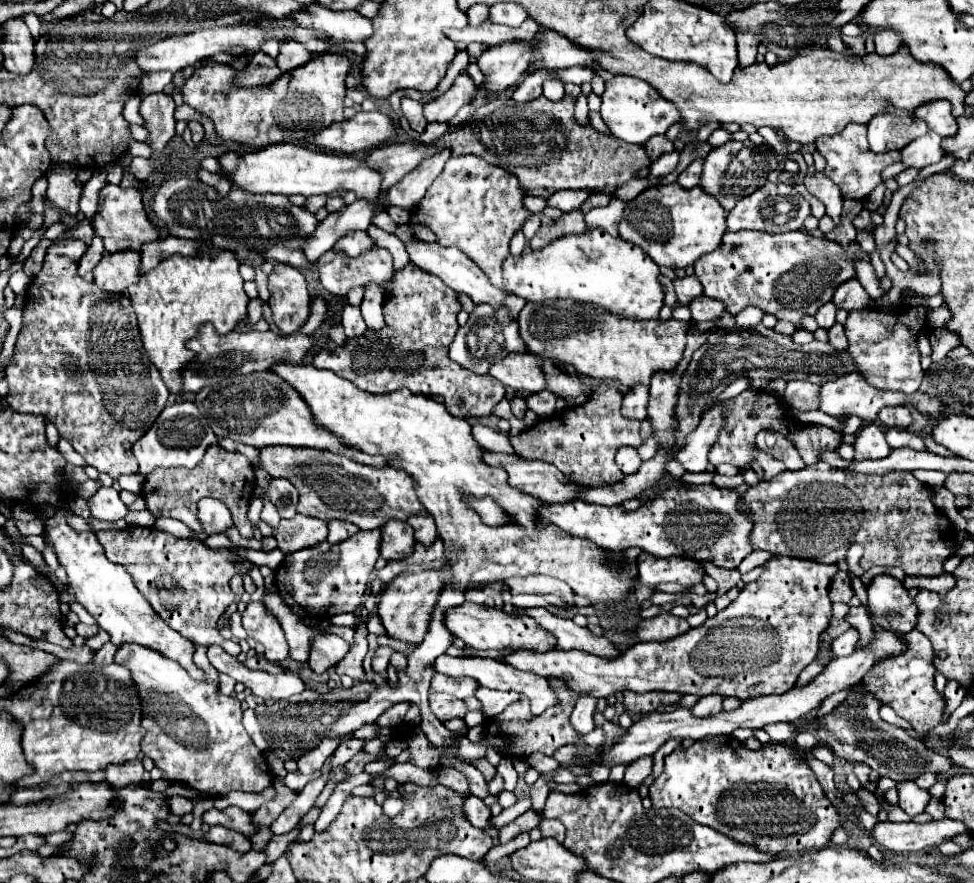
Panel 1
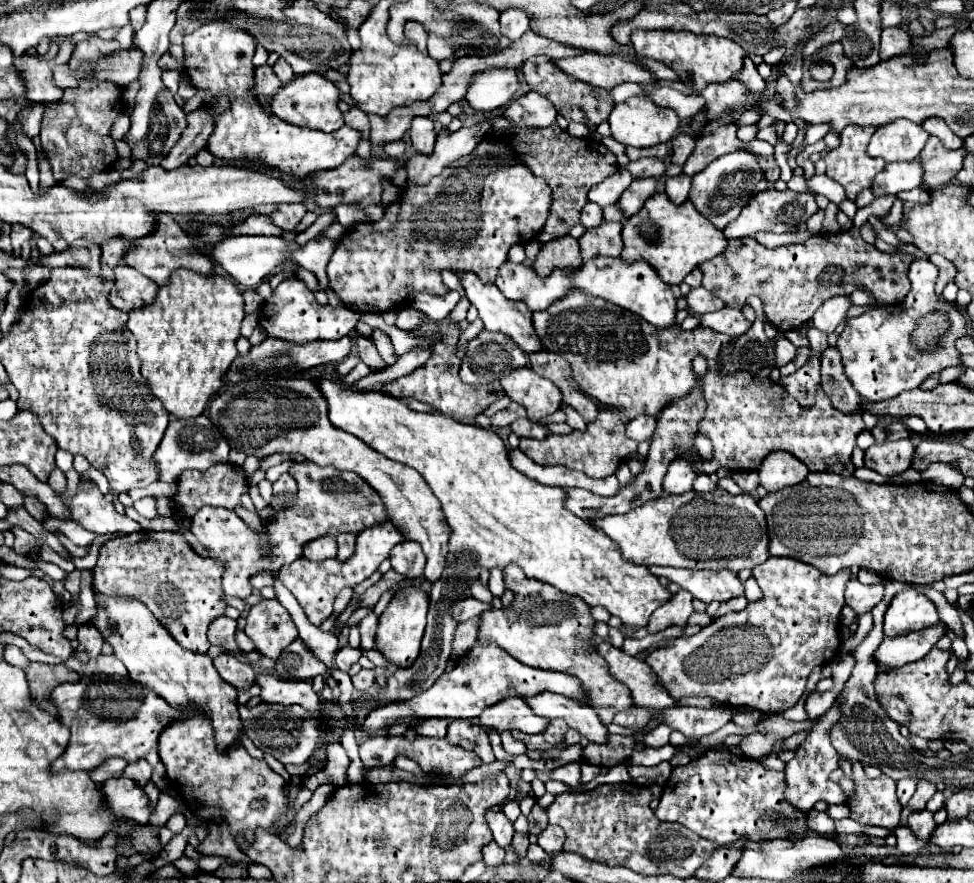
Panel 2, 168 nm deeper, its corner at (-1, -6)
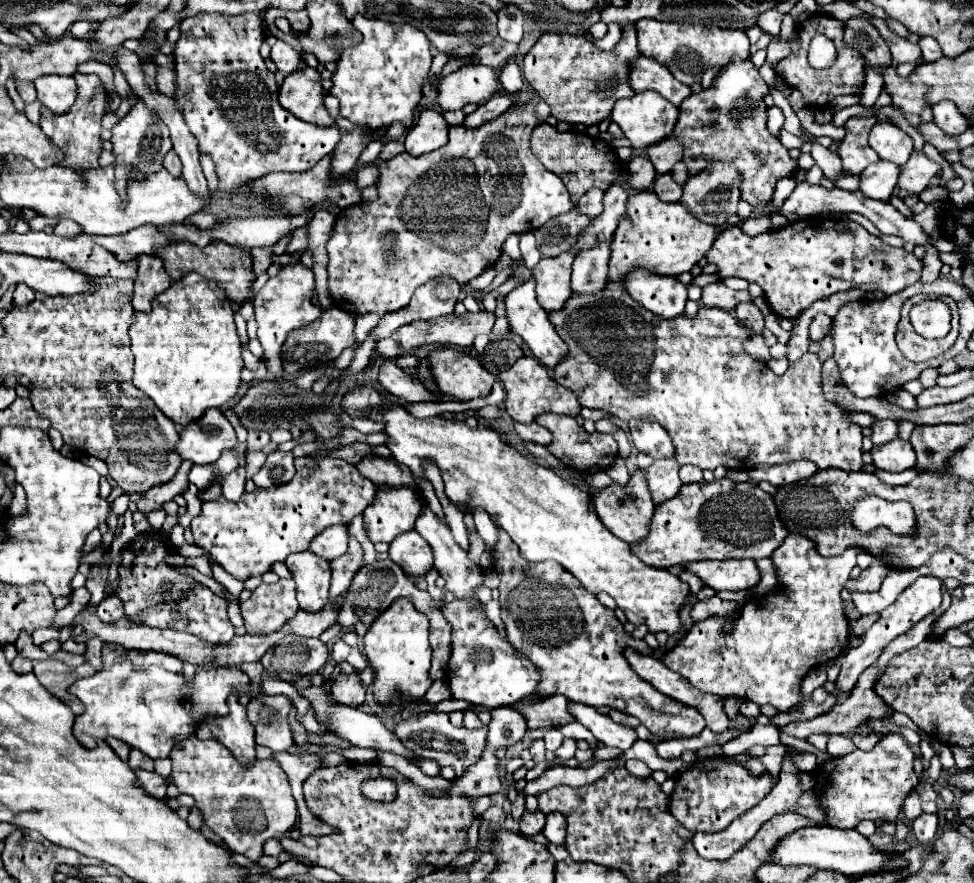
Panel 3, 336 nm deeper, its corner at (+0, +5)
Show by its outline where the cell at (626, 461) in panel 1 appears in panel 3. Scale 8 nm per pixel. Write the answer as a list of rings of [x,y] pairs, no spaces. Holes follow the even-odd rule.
[[[616,458],[614,460],[614,464],[612,464],[612,468],[608,468],[606,470],[606,474],[614,480],[614,482],[618,482],[618,484],[626,484],[628,482],[628,468],[626,468],[626,464],[624,464],[624,460],[622,458]]]

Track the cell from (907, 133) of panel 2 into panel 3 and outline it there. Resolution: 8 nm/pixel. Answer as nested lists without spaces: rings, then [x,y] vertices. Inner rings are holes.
[[[876,122],[870,130],[870,146],[882,160],[906,164],[912,154],[912,138],[896,124]]]

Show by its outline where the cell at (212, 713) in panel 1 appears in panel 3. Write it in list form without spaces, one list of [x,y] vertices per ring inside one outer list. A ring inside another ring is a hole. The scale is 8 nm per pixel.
[[[196,736],[176,742],[170,760],[170,776],[178,790],[196,800],[196,808],[202,812],[204,822],[228,844],[228,848],[244,854],[252,862],[262,856],[266,840],[280,838],[296,826],[296,800],[290,792],[288,778],[276,760],[256,758],[248,764],[240,764],[220,742],[198,740]],[[258,808],[262,808],[264,820],[258,816]]]

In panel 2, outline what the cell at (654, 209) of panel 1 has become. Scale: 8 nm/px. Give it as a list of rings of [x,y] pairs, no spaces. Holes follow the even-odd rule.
[[[665,193],[651,195],[645,205],[623,223],[623,243],[621,259],[625,263],[647,261],[669,285],[679,285],[697,265],[713,259],[727,247],[723,231],[715,229],[709,219],[697,213],[691,201],[673,205]]]

